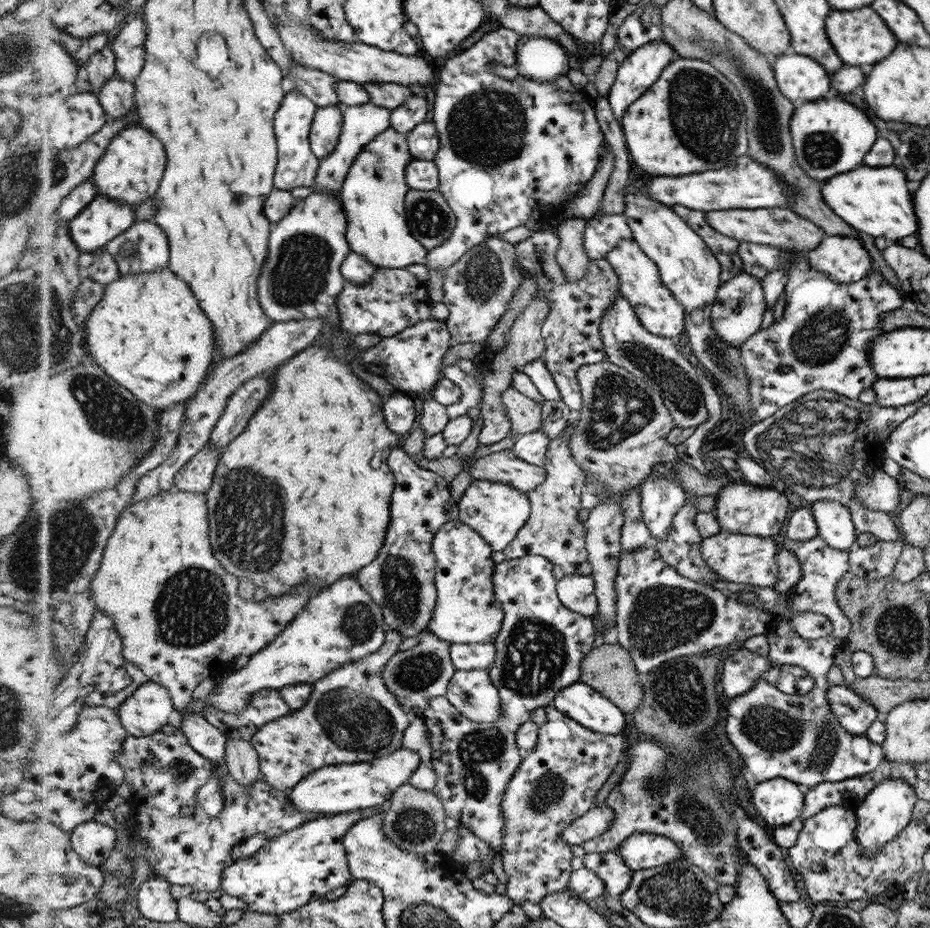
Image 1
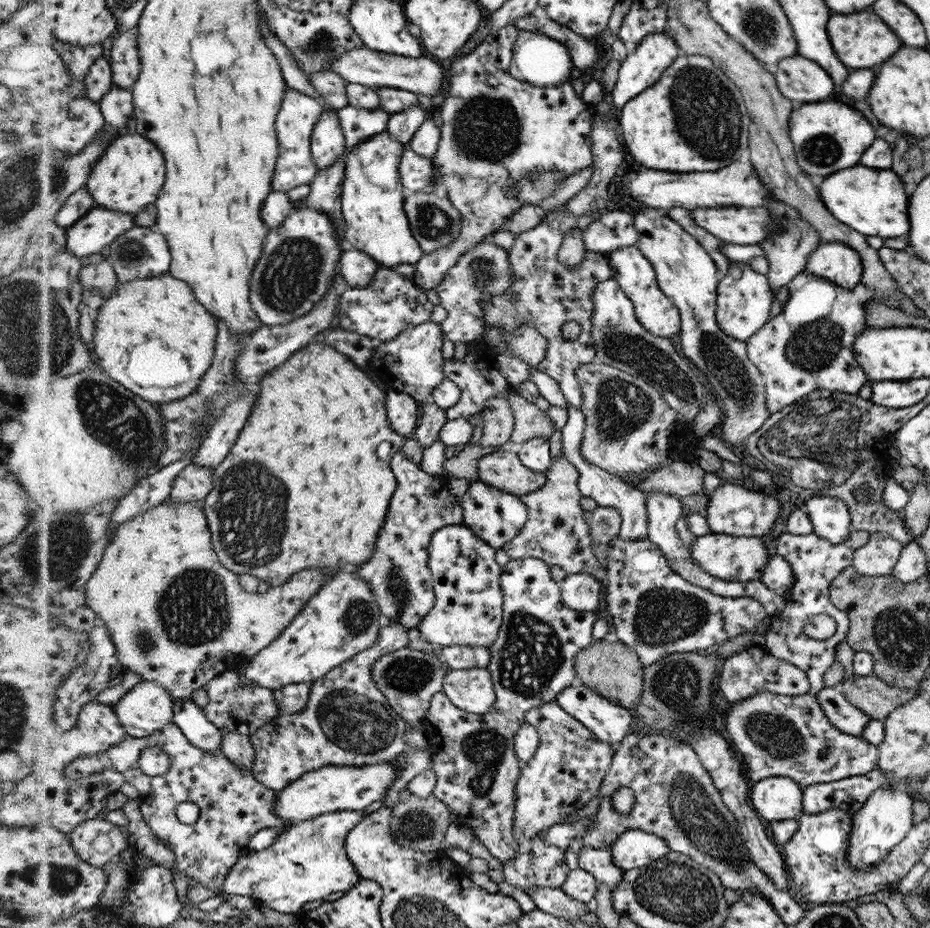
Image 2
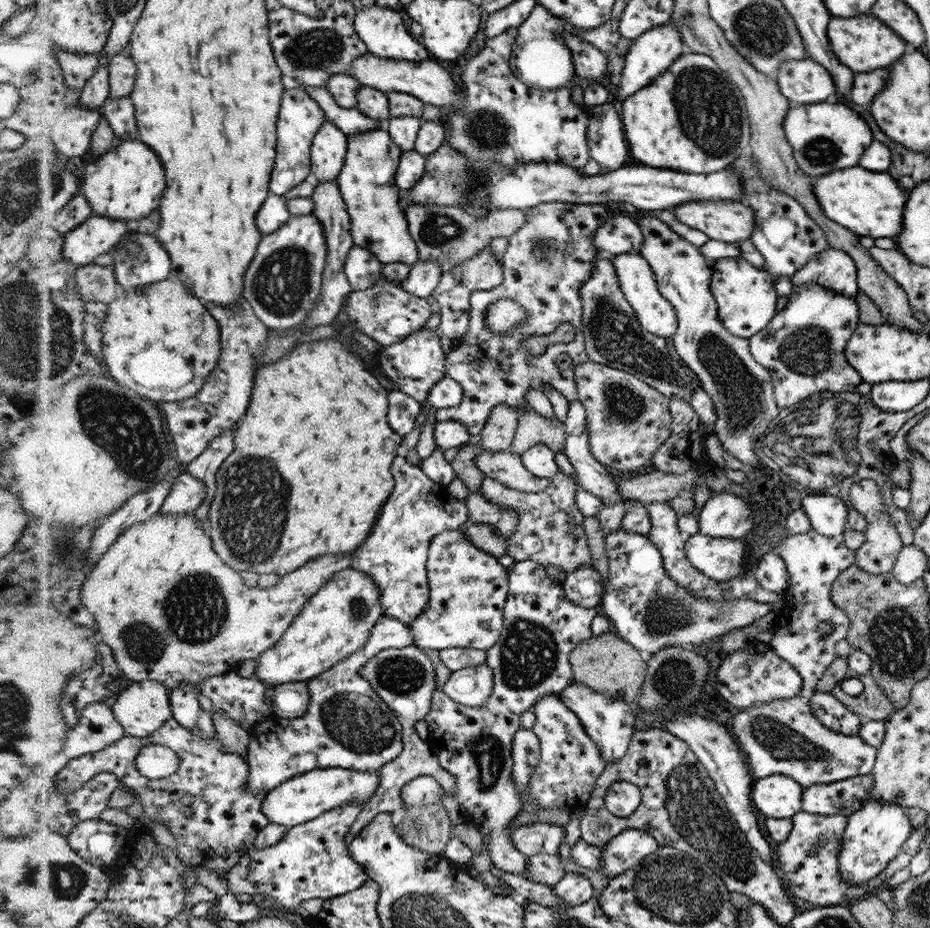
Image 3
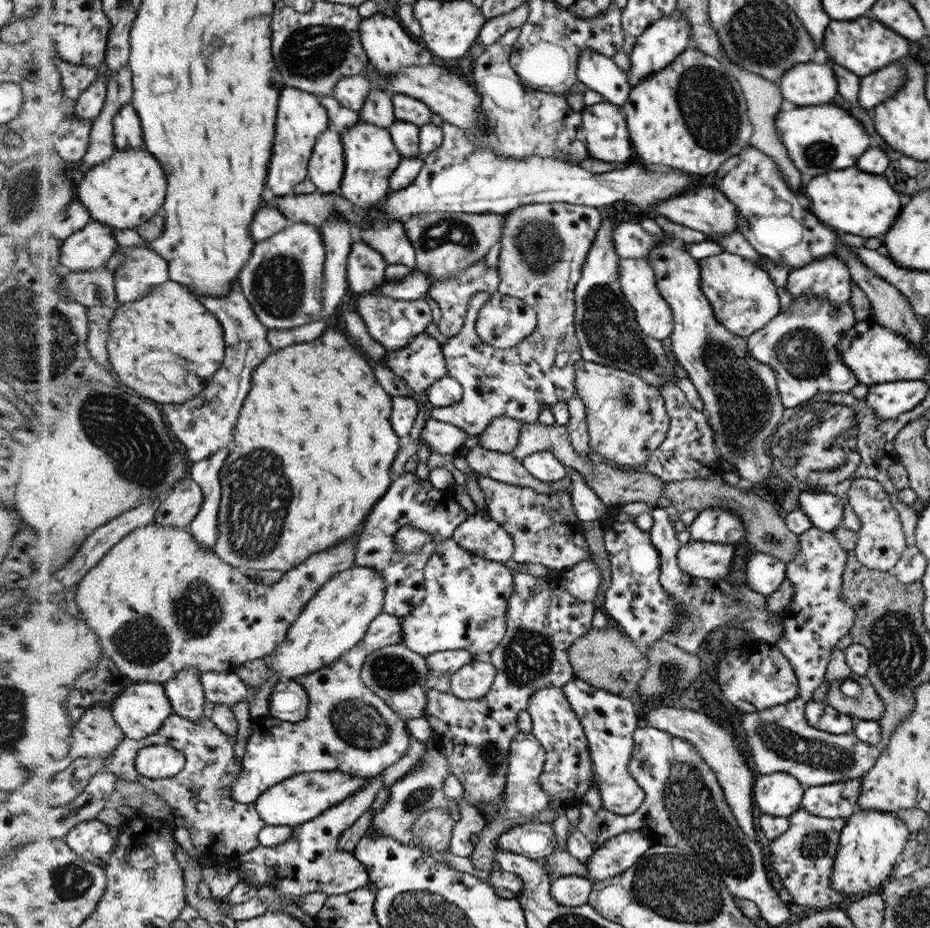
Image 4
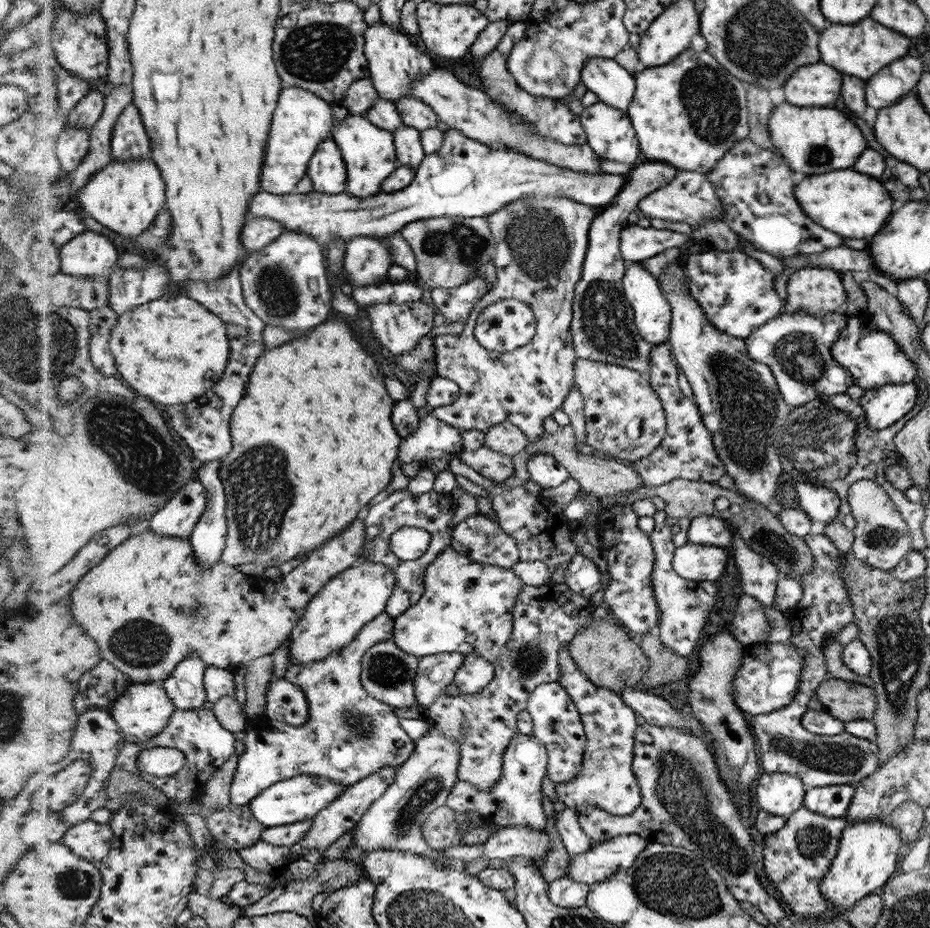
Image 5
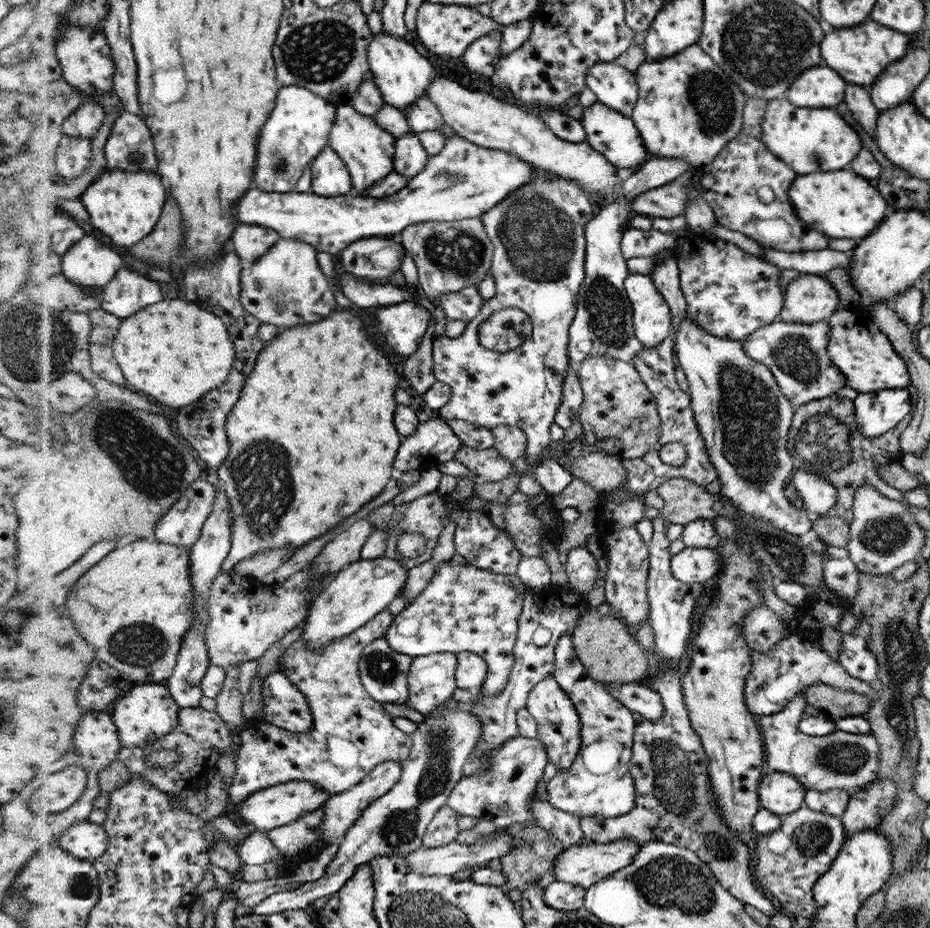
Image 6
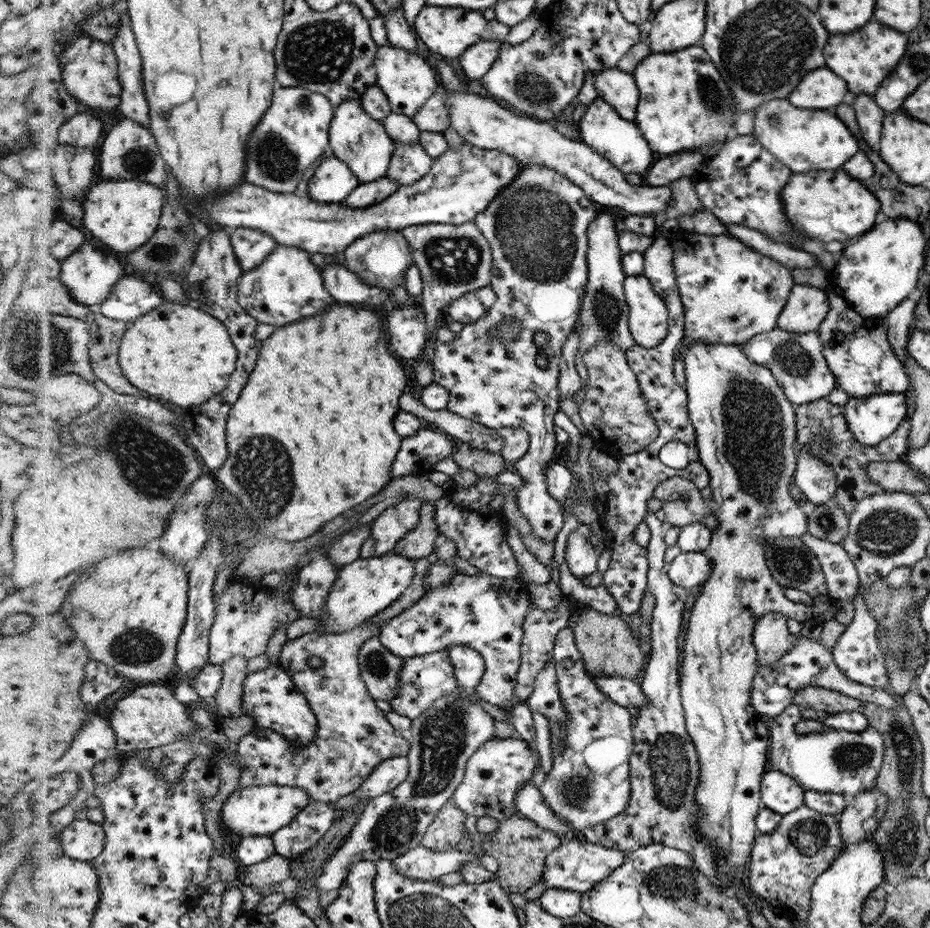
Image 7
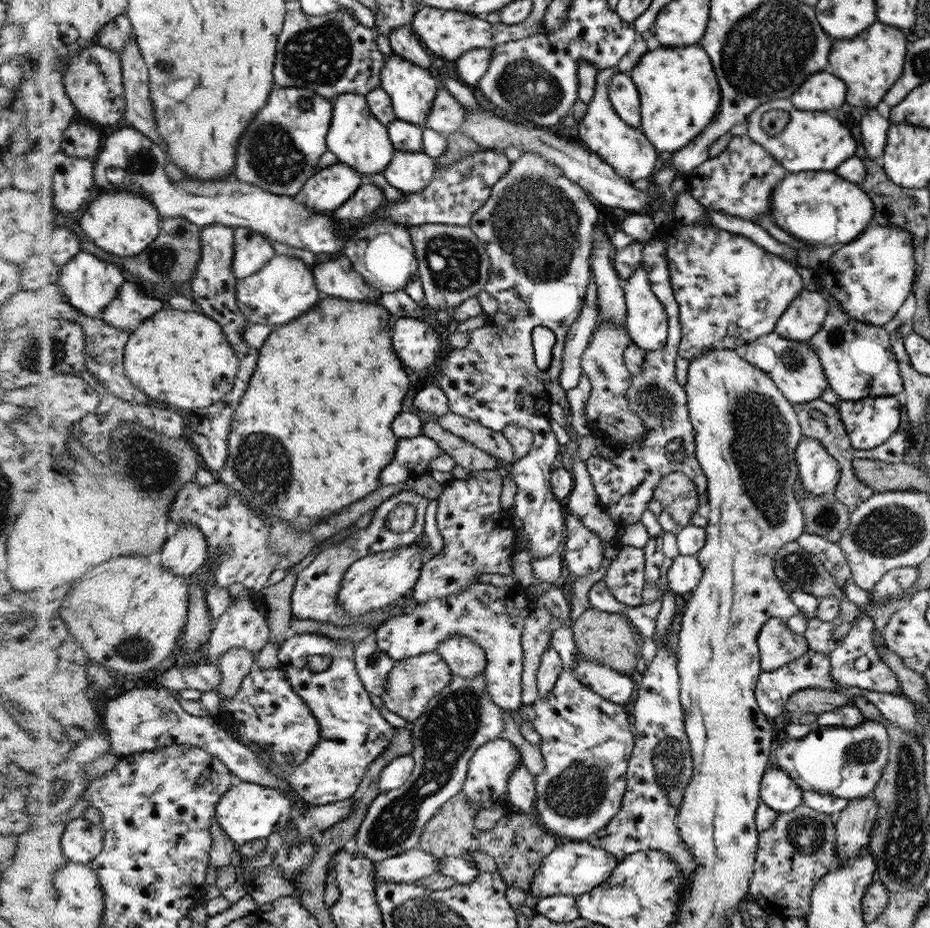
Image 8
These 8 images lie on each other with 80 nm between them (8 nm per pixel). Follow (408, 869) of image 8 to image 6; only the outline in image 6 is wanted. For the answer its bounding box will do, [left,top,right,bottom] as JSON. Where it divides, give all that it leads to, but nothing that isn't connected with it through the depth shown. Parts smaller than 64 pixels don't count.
[404,830,515,876]

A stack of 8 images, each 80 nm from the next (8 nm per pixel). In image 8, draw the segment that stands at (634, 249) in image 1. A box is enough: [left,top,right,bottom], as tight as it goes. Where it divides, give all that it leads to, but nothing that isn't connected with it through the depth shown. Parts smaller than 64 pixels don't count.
[623,266,670,351]

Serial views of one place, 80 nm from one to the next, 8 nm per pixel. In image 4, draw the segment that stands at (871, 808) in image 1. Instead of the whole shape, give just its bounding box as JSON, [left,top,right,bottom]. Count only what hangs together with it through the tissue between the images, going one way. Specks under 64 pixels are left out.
[832,811,913,901]

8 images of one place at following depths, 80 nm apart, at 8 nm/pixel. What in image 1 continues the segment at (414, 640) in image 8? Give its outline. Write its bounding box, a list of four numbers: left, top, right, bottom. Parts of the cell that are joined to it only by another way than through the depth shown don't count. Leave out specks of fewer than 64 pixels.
[432,520,503,644]

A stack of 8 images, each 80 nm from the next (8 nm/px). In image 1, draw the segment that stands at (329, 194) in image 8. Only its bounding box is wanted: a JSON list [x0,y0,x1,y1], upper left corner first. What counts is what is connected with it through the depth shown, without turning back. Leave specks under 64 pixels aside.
[310,105,343,160]

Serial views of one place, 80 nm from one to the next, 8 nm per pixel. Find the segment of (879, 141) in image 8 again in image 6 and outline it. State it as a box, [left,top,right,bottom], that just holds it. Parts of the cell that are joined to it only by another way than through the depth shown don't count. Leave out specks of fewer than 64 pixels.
[844,84,882,137]

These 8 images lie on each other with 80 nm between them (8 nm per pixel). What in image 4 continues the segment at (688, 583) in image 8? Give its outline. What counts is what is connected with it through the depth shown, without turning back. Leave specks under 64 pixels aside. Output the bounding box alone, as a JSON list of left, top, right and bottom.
[679,539,736,579]

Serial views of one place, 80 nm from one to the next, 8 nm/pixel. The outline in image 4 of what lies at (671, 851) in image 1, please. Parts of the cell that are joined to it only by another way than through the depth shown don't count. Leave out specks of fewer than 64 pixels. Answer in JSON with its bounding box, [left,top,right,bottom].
[584,831,653,884]

